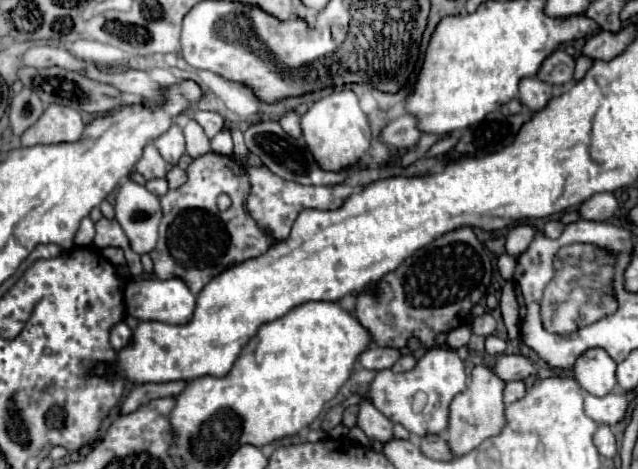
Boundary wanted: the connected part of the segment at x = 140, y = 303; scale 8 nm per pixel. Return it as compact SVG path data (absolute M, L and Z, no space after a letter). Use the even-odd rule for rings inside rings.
M142 279L130 281L124 293L126 311L134 315L138 321L162 321L170 325L186 325L190 323L196 309L196 295L182 283L182 279Z

